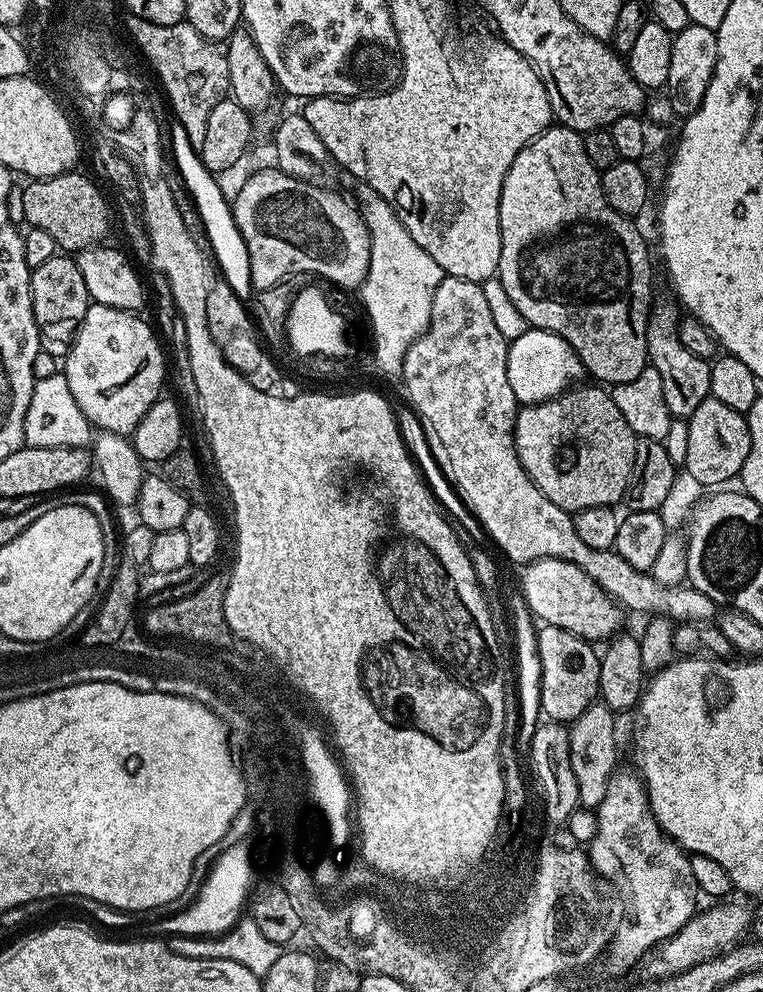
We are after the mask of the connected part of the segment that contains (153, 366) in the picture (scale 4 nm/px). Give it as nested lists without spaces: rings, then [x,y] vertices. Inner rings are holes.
[[[92,302],[78,321],[68,354],[62,360],[62,374],[70,382],[70,394],[74,394],[78,410],[95,429],[128,436],[142,422],[146,410],[161,399],[164,352],[159,338],[142,317]]]

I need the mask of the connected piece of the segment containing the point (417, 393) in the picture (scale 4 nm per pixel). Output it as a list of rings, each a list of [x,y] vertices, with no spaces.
[[[447,276],[439,284],[431,303],[431,318],[428,329],[406,350],[404,359],[404,388],[408,391],[407,403],[420,417],[429,440],[429,448],[438,466],[448,477],[456,493],[468,511],[483,526],[487,539],[493,540],[514,563],[527,566],[534,560],[544,560],[549,556],[555,560],[565,560],[578,566],[591,578],[605,594],[612,597],[621,609],[632,612],[648,612],[668,617],[673,622],[689,620],[695,624],[712,622],[717,619],[718,605],[702,590],[685,582],[677,588],[667,588],[657,582],[651,574],[634,570],[626,558],[614,550],[594,550],[578,538],[574,530],[572,516],[563,512],[526,474],[516,453],[516,443],[512,431],[516,425],[518,405],[514,390],[510,390],[510,378],[506,378],[506,358],[510,341],[497,329],[481,283],[468,279]]]

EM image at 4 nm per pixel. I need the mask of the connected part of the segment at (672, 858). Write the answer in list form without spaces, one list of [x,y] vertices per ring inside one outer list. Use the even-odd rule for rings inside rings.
[[[617,771],[608,784],[608,789],[603,798],[600,799],[596,813],[596,833],[593,834],[586,851],[589,860],[592,861],[593,869],[601,877],[604,876],[620,891],[624,904],[628,907],[628,928],[613,935],[610,947],[606,952],[606,961],[612,968],[624,972],[627,968],[635,969],[640,959],[657,944],[678,934],[686,922],[695,916],[698,911],[696,896],[698,889],[694,882],[694,870],[690,870],[690,856],[676,841],[660,829],[660,824],[654,818],[652,807],[648,801],[648,791],[644,788],[644,781],[640,779],[635,771]]]

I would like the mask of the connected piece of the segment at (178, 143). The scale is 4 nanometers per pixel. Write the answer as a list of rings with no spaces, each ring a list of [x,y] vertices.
[[[173,121],[170,126],[174,164],[182,176],[183,181],[181,183],[184,190],[191,197],[197,212],[200,214],[200,218],[202,218],[207,245],[230,288],[241,300],[246,300],[254,290],[252,279],[250,278],[249,251],[246,250],[245,239],[242,238],[236,219],[233,218],[231,203],[226,201],[222,195],[215,173],[212,173],[201,162],[199,151],[188,139],[185,127],[176,121]]]

